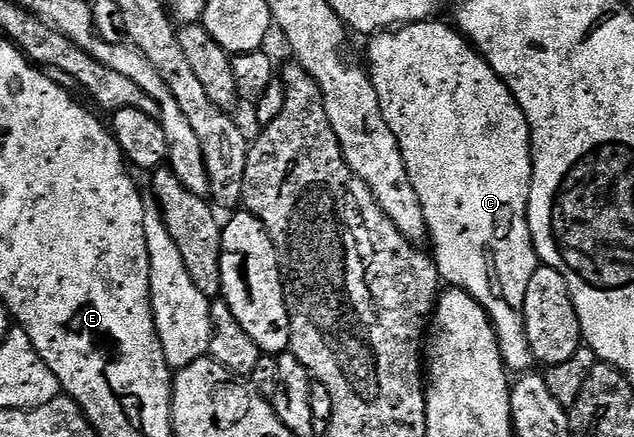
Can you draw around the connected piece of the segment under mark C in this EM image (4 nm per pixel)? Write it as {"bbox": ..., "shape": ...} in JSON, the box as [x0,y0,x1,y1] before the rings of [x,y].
{"bbox":[367,19,541,375],"shape":[[[432,19],[418,21],[415,25],[404,25],[394,31],[374,34],[370,38],[371,46],[367,49],[367,61],[371,64],[369,76],[377,91],[381,115],[399,144],[408,183],[413,187],[419,200],[424,223],[427,224],[427,237],[429,242],[431,241],[432,247],[435,248],[433,260],[440,278],[448,286],[464,289],[487,313],[487,316],[491,318],[495,335],[499,339],[499,350],[503,356],[504,366],[512,374],[522,375],[528,372],[533,365],[531,348],[523,326],[525,287],[529,285],[533,271],[541,264],[541,259],[535,254],[535,248],[531,245],[531,232],[527,227],[527,191],[531,185],[531,132],[528,131],[525,115],[519,104],[515,102],[515,96],[509,91],[507,84],[492,71],[487,60],[478,53],[474,45],[459,32],[458,28],[448,25],[442,25],[439,19]]]}

